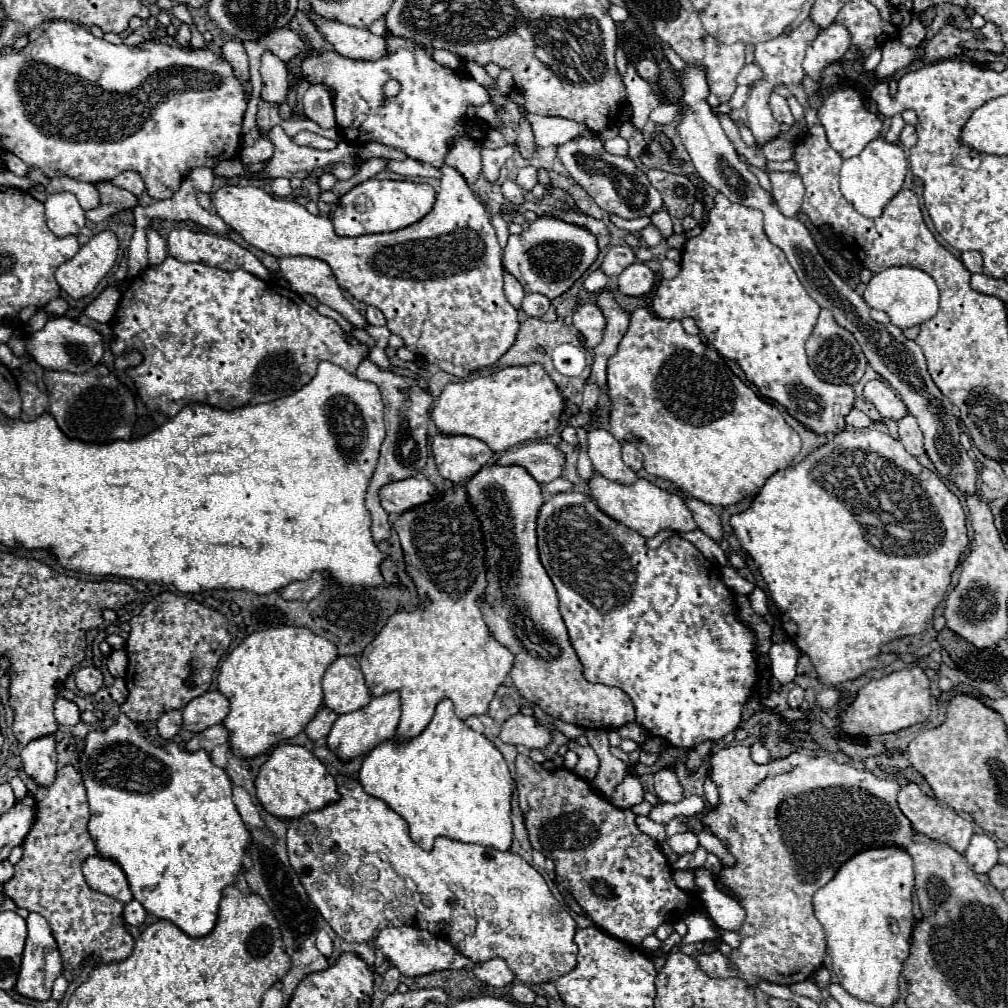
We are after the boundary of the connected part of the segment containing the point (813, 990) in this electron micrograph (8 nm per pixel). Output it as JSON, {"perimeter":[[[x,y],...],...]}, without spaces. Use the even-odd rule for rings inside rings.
{"perimeter":[[[802,981],[802,983],[794,983],[790,985],[790,991],[796,993],[796,995],[804,995],[804,997],[810,997],[812,1001],[816,1003],[822,1003],[822,993],[820,993],[820,987],[812,981]]]}

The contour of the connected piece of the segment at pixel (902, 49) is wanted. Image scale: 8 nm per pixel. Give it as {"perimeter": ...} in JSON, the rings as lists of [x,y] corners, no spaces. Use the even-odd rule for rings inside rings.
{"perimeter":[[[890,39],[882,47],[882,61],[874,73],[878,79],[886,79],[894,71],[908,67],[916,59],[922,59],[922,55],[924,55],[922,47],[906,47],[906,45],[902,45],[900,39]]]}

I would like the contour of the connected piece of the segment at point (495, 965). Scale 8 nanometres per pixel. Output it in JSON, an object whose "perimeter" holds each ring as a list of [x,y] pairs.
{"perimeter":[[[494,957],[490,961],[484,961],[484,963],[478,963],[474,967],[474,973],[480,981],[492,985],[492,987],[504,987],[504,985],[510,985],[516,975],[510,971],[508,963],[500,957]]]}

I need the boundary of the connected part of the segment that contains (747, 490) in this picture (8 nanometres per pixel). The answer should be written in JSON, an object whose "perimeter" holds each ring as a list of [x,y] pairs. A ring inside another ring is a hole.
{"perimeter":[[[636,307],[632,313],[630,313],[630,325],[628,325],[628,331],[624,333],[620,345],[618,345],[618,351],[614,357],[608,359],[608,383],[610,383],[610,391],[608,397],[610,397],[610,433],[618,439],[618,441],[626,441],[626,439],[632,439],[638,443],[638,449],[642,451],[644,455],[644,469],[654,475],[654,477],[660,477],[660,479],[666,479],[670,483],[676,485],[678,491],[698,499],[698,501],[704,501],[708,505],[716,505],[716,507],[728,507],[728,505],[736,505],[740,503],[744,497],[748,495],[758,495],[760,487],[764,485],[764,481],[774,475],[776,471],[784,469],[784,467],[790,467],[792,459],[800,453],[800,437],[794,433],[794,429],[790,429],[786,425],[786,421],[782,419],[780,411],[762,401],[750,387],[746,387],[732,371],[730,367],[726,365],[726,361],[714,351],[710,349],[708,345],[702,343],[702,339],[696,335],[688,335],[680,321],[674,321],[674,319],[660,319],[660,317],[654,317],[648,313],[648,309],[644,307]]]}

